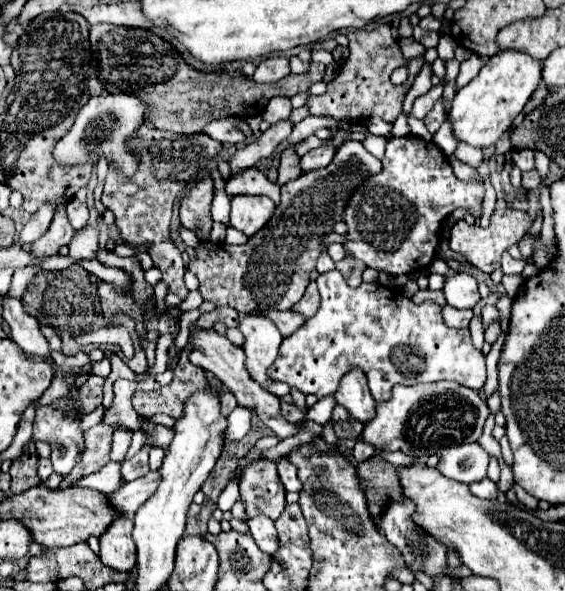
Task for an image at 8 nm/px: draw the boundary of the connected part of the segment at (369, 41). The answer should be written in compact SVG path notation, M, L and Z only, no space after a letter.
M379 25L373 31L349 31L345 33L349 39L349 57L341 65L339 75L327 83L327 91L319 97L309 97L307 107L309 115L321 115L321 117L333 117L335 121L363 121L369 117L381 117L383 121L393 123L401 113L401 103L409 87L413 85L415 77L419 75L423 67L423 57L413 59L407 63L409 77L403 85L393 85L389 81L389 75L405 65L405 59L399 51L399 43L391 37L389 25Z

